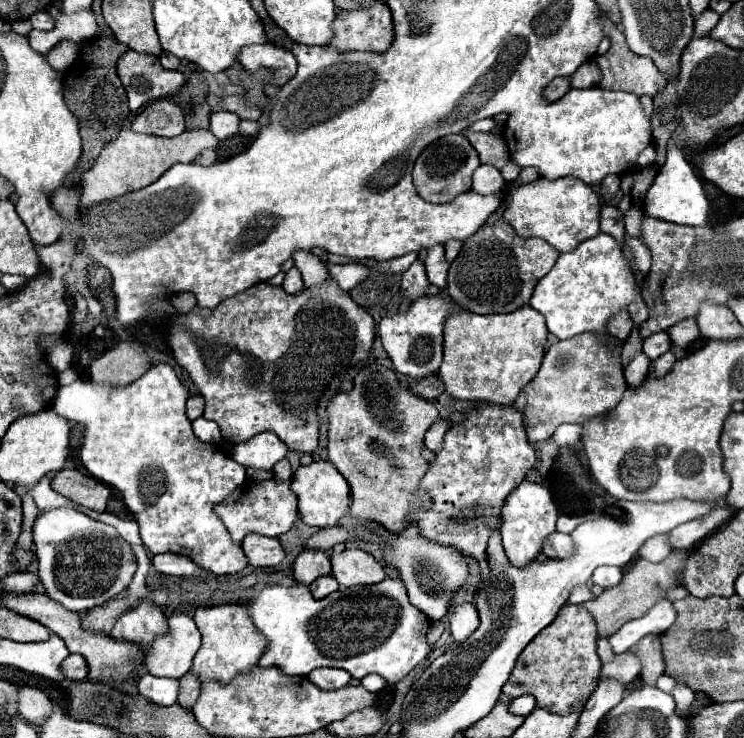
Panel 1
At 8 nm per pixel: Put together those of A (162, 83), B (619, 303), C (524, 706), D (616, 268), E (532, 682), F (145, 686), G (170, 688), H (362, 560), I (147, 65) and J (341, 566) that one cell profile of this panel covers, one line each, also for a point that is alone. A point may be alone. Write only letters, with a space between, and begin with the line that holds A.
A I
B D
C
E
F G
H J

